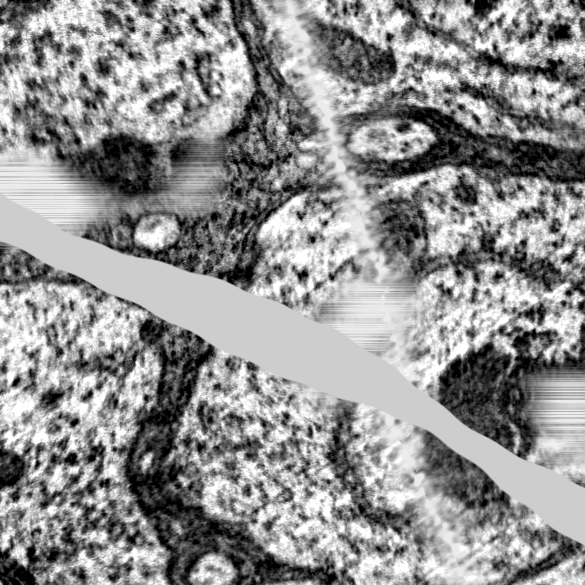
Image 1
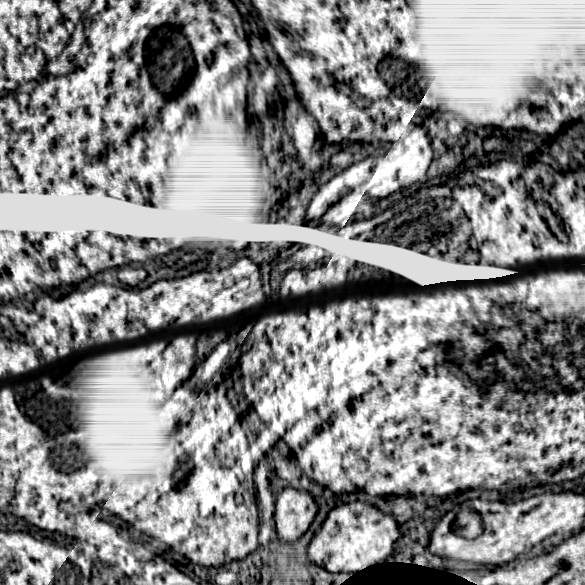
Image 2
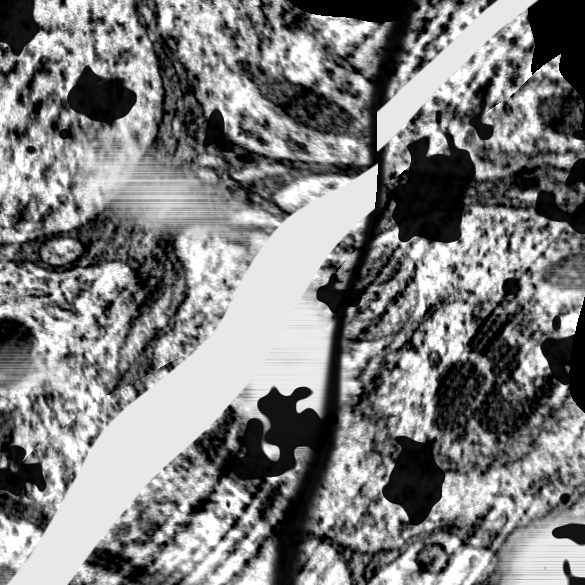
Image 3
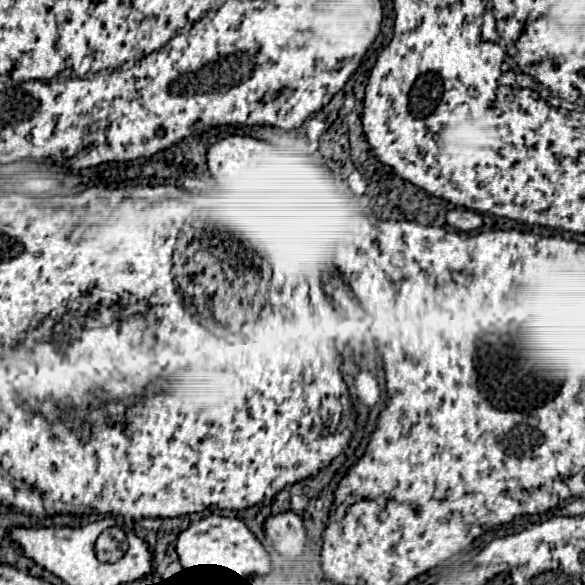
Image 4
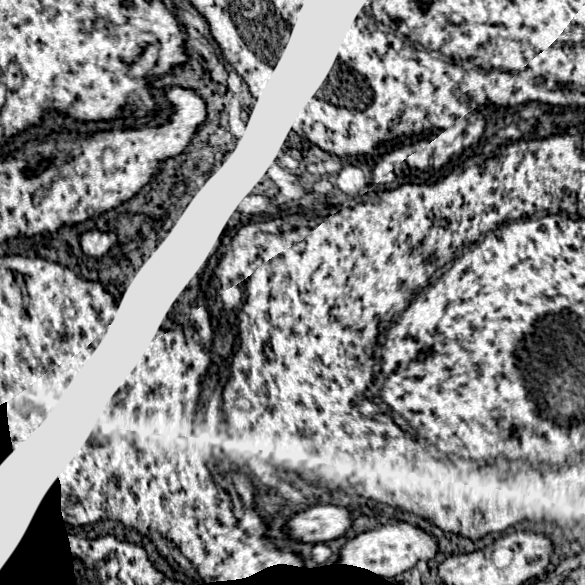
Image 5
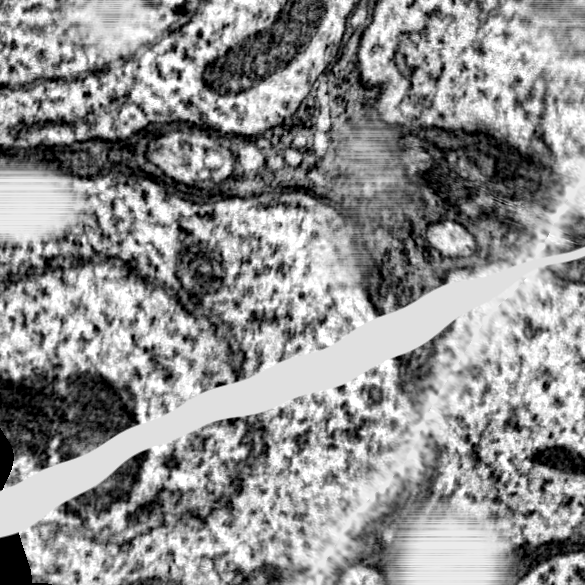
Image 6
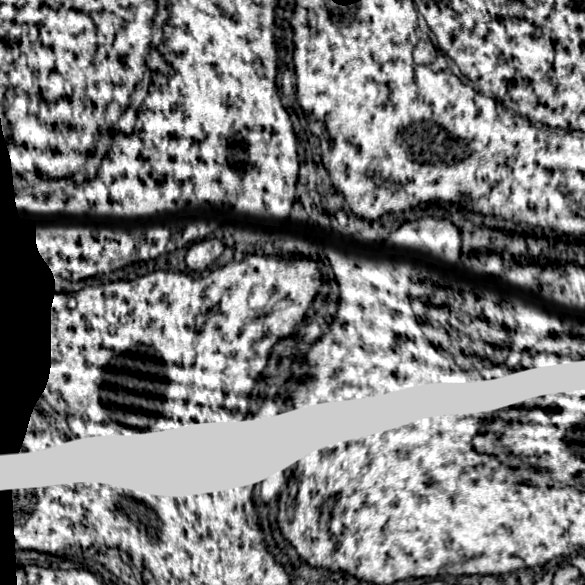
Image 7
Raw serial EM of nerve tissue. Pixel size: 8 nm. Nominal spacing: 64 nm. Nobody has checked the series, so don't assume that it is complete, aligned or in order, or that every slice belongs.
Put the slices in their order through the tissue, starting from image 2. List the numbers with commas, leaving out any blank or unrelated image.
2, 4, 7, 3, 1, 6, 5

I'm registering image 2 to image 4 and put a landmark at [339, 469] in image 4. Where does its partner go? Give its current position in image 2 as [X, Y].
[242, 423]

